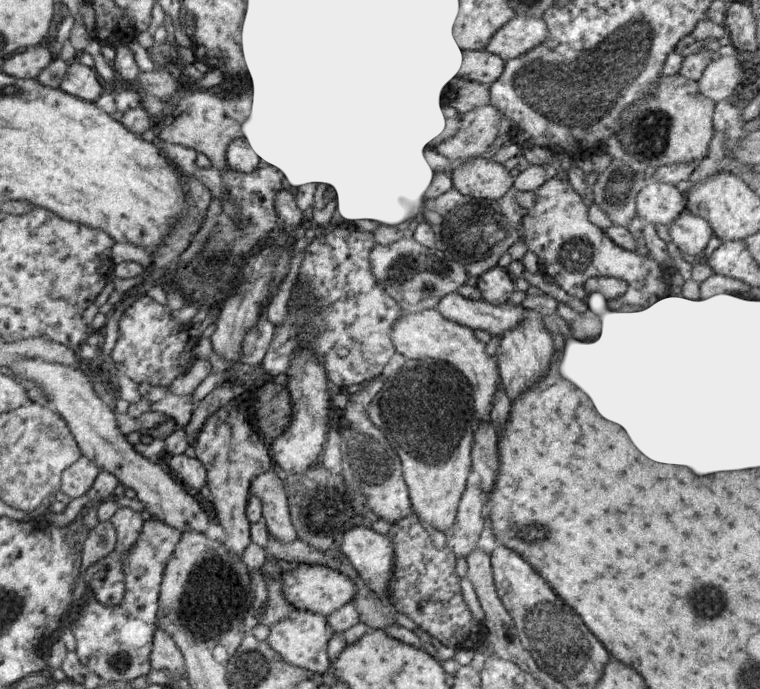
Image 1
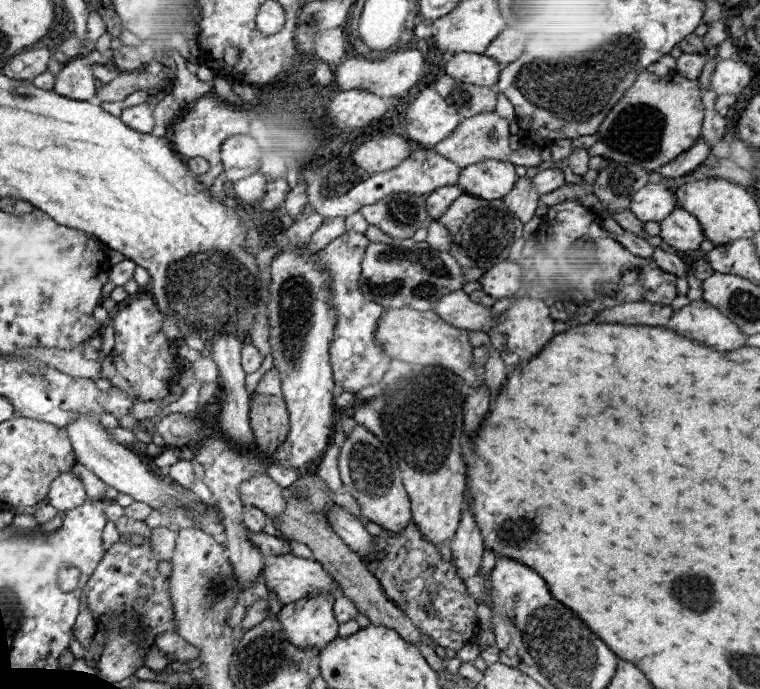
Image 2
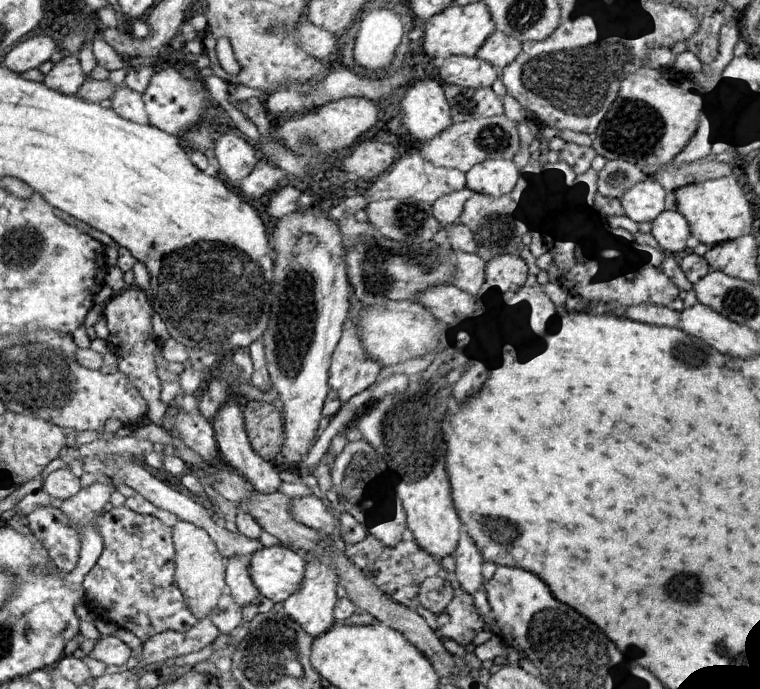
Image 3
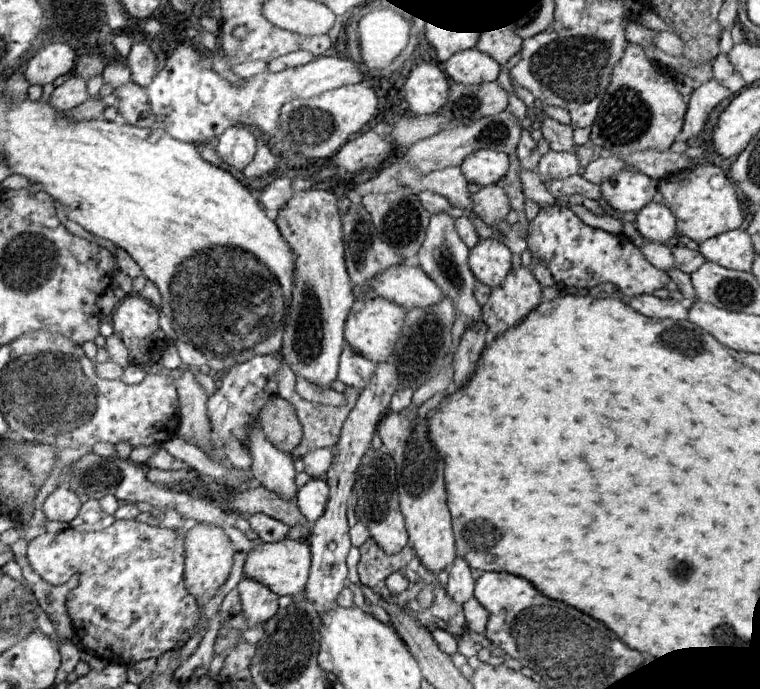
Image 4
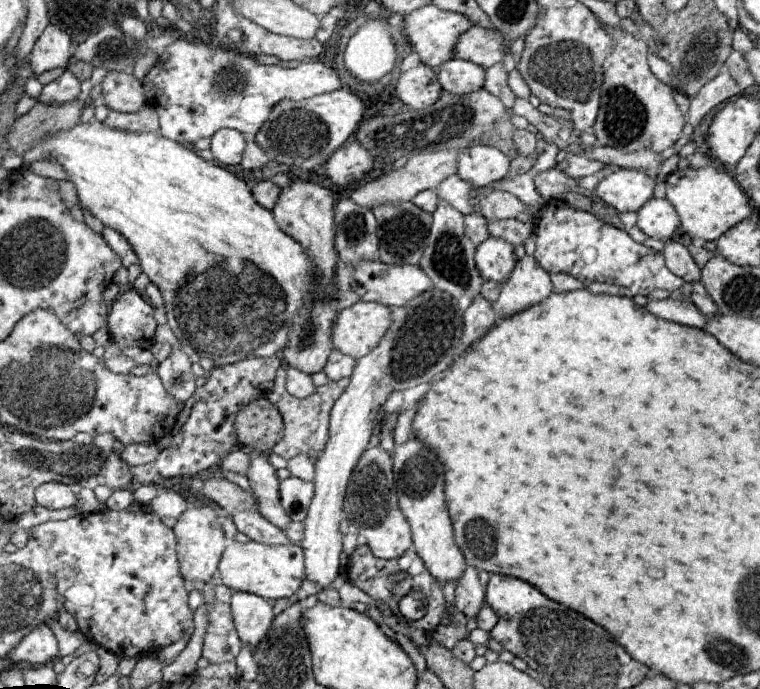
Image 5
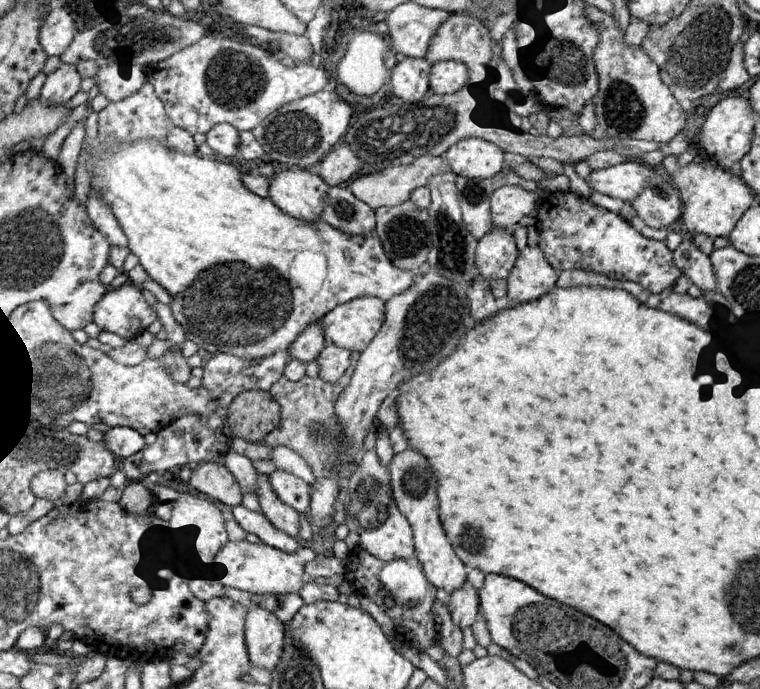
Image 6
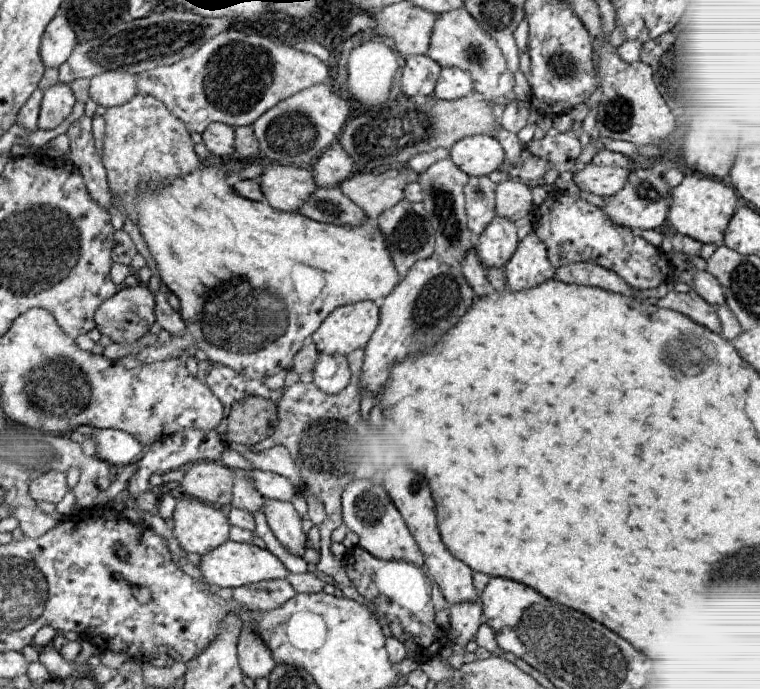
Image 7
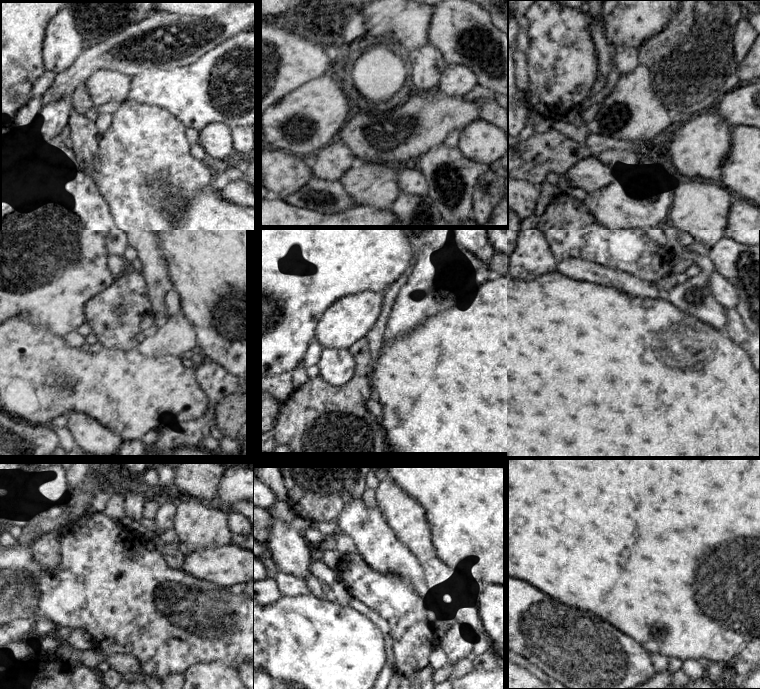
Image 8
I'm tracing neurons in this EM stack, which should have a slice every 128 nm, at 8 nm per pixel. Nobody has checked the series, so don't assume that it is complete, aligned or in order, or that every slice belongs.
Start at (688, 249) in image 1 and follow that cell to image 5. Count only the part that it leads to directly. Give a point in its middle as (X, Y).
(657, 218)

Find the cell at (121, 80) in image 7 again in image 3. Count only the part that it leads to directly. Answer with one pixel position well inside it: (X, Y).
(128, 103)

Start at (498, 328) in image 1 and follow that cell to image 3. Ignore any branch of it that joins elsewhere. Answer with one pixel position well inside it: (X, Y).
(447, 303)

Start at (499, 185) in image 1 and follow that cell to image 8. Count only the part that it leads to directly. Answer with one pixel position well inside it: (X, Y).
(481, 141)

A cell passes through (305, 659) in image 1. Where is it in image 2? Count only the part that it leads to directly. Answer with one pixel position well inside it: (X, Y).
(310, 622)

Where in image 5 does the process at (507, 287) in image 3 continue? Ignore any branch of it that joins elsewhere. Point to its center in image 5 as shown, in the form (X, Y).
(495, 259)

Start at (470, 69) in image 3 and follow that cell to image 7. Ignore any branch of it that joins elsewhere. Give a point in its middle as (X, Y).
(454, 84)

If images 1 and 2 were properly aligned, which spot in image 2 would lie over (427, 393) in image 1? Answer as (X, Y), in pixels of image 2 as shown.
(424, 393)

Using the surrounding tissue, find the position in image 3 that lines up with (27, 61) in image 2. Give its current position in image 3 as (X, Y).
(23, 54)

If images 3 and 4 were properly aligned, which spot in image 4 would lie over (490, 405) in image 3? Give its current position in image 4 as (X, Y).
(490, 415)

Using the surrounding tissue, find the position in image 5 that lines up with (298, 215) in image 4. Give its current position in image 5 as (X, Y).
(295, 219)

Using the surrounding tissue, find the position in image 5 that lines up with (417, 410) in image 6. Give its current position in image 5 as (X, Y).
(416, 411)

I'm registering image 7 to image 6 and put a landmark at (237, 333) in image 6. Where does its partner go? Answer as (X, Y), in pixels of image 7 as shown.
(238, 344)

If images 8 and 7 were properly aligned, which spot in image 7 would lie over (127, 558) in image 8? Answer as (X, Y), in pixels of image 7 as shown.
(128, 554)

